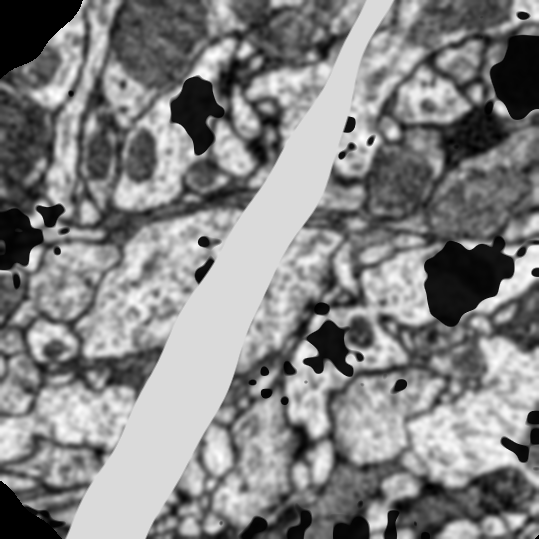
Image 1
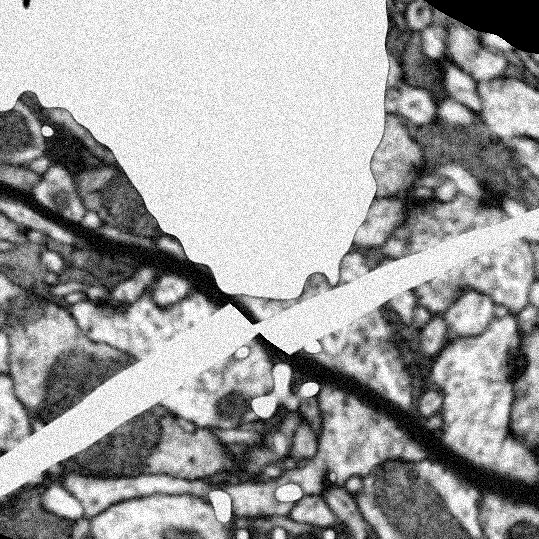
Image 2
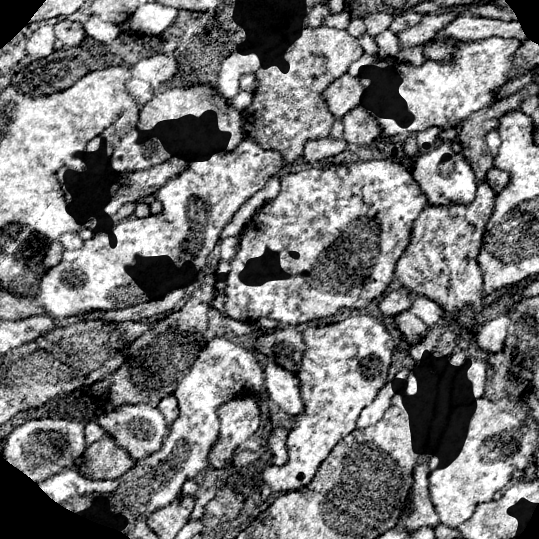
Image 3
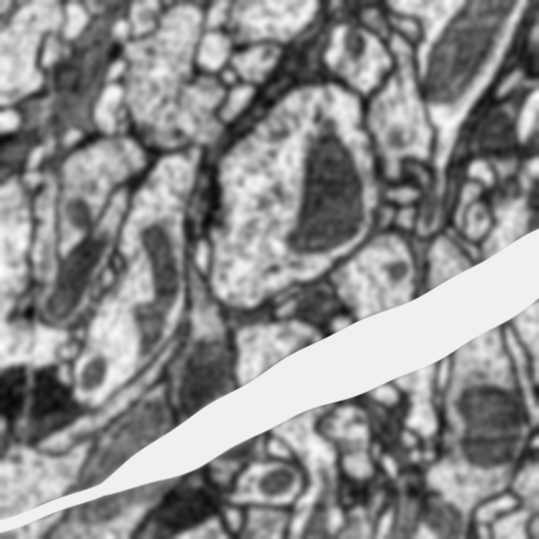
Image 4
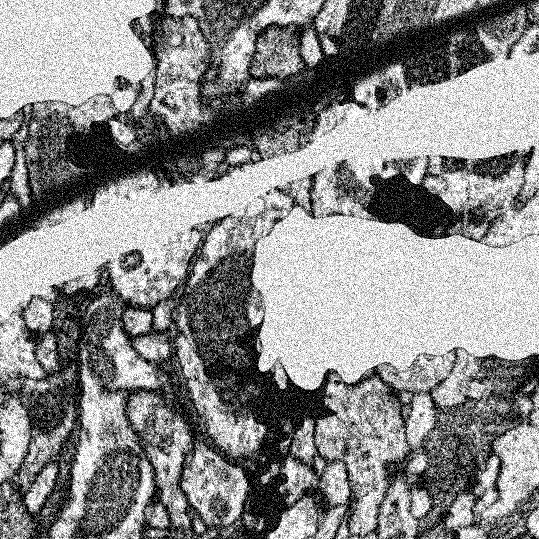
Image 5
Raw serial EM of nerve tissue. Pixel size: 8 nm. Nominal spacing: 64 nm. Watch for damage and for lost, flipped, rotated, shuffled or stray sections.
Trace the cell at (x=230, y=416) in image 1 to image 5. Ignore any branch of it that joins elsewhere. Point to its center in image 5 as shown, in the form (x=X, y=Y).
(x=294, y=480)

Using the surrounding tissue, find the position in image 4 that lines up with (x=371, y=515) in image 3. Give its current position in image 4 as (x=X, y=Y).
(x=506, y=435)

